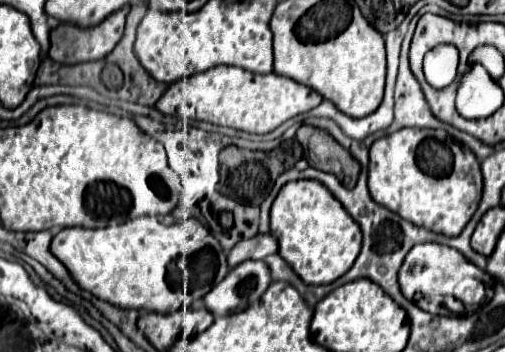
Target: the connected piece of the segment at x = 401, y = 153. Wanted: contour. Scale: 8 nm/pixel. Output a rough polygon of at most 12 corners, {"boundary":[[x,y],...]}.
{"boundary":[[444,129],[370,147],[368,189],[456,237],[480,205],[476,155]]}

